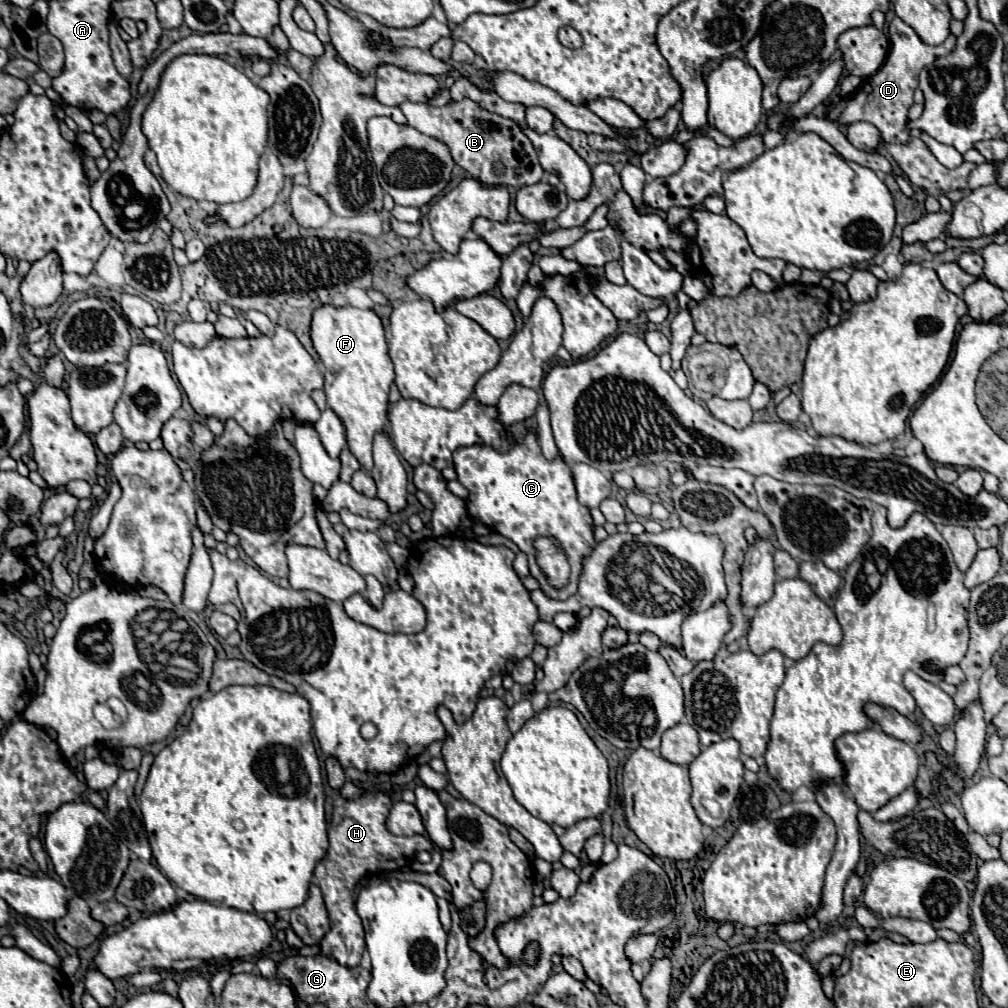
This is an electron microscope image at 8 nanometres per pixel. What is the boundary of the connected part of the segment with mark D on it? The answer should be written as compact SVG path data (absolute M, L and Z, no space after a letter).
M893 18L889 24L889 56L885 58L883 66L869 76L867 80L863 80L863 84L857 88L855 96L845 98L845 110L839 114L839 118L835 120L837 126L851 126L855 122L871 122L873 126L879 128L879 132L883 134L883 142L887 144L909 144L909 108L913 104L913 92L919 84L919 72L935 62L941 56L947 56L953 52L955 48L955 36L951 34L943 44L939 46L929 46L925 44L917 32L905 24L901 18Z

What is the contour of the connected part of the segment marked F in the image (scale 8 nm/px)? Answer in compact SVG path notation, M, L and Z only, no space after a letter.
M323 304L315 308L311 318L311 342L325 366L323 390L327 394L327 406L343 420L349 450L365 470L371 470L373 436L387 426L387 398L395 380L393 364L387 356L383 322L369 308Z

